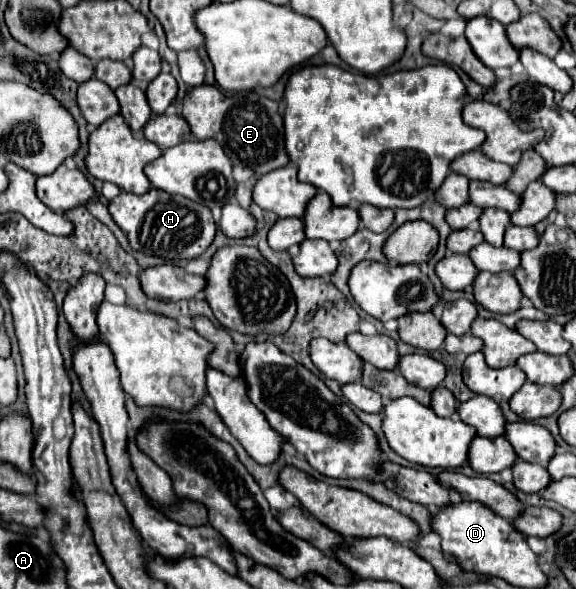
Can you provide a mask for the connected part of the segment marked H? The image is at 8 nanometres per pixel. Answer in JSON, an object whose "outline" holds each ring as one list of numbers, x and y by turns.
{"outline":[[151,188,143,196,121,192,109,202,109,214,127,234,129,246,133,250,139,250,147,256,161,256,165,260,191,260,203,254,215,236,215,220,207,206,157,188]]}

